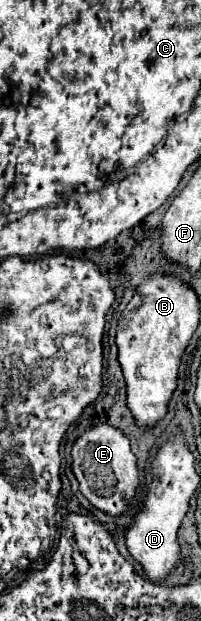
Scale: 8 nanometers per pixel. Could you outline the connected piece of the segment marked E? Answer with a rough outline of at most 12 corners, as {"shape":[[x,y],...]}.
{"shape":[[90,425],[72,445],[82,495],[122,515],[138,485],[128,437]]}

